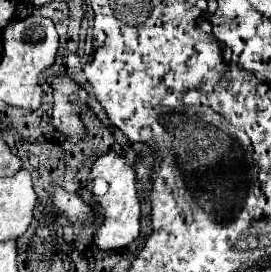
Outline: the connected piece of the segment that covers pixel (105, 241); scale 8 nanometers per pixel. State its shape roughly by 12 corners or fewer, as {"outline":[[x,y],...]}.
{"outline":[[95,160],[92,197],[105,216],[95,246],[115,250],[139,238],[135,160]]}

